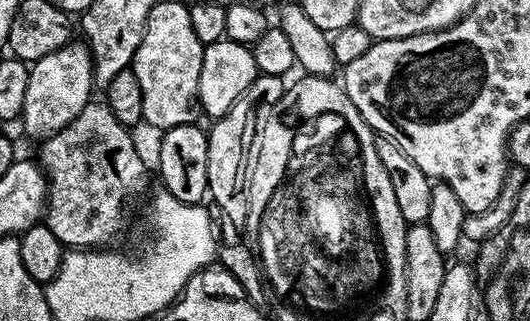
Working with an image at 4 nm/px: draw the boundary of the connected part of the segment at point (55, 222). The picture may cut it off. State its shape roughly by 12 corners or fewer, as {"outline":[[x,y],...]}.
{"outline":[[91,101],[41,140],[44,225],[106,249],[146,191],[131,128]]}

